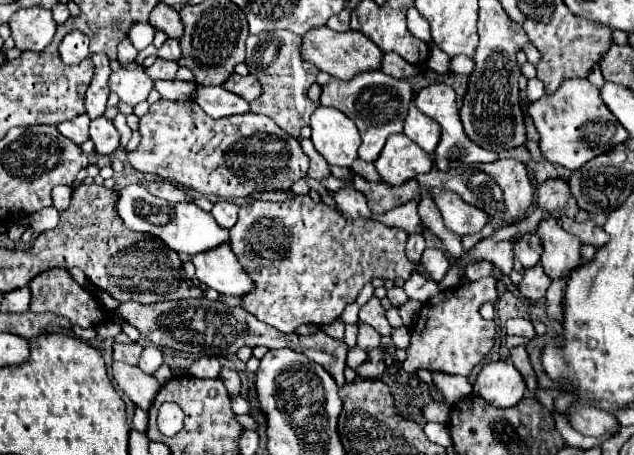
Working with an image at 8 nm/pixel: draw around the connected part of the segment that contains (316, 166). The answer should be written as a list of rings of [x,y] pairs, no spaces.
[[[299,137],[299,143],[301,143],[301,149],[305,151],[305,155],[307,155],[309,161],[311,161],[307,175],[309,175],[311,179],[317,179],[317,181],[323,181],[325,177],[329,177],[329,175],[331,175],[331,169],[329,169],[329,165],[325,163],[325,159],[315,151],[311,139],[301,139],[301,137]]]

